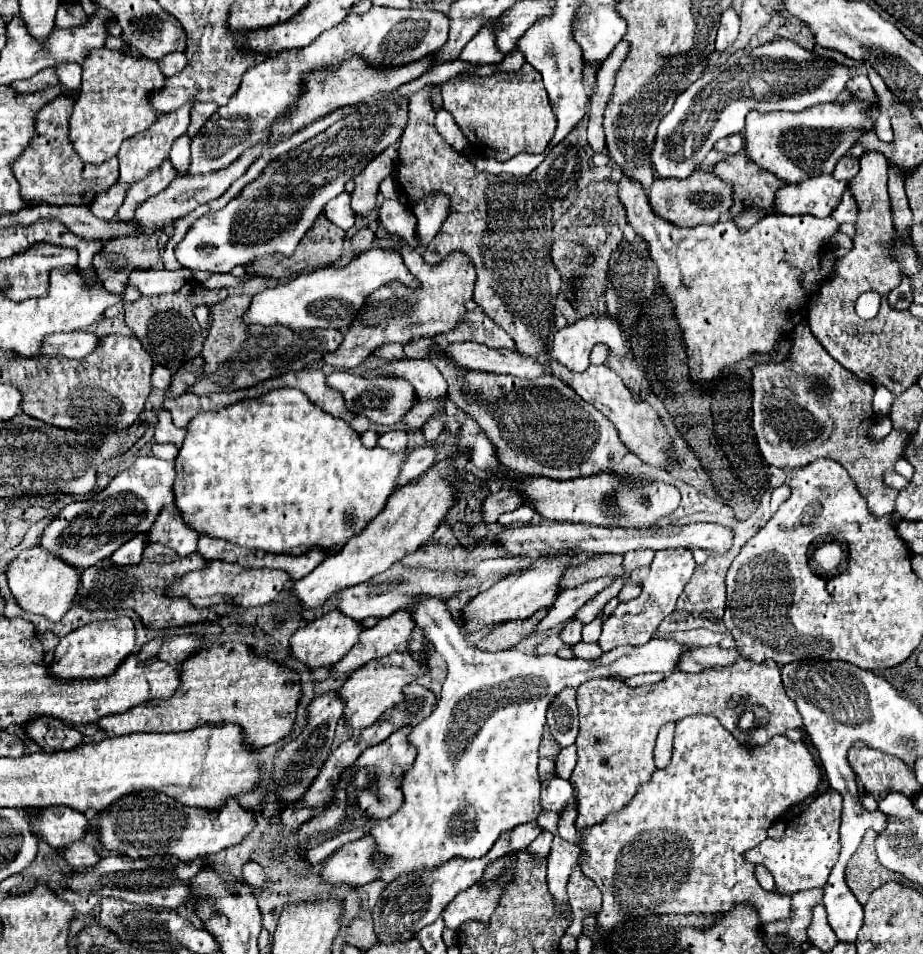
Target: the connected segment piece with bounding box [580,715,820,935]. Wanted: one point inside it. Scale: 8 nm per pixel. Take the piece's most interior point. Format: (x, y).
(678, 847)

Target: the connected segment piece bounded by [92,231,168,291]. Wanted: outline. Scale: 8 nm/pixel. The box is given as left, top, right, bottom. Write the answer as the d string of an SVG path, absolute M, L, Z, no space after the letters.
M154 231L154 235L136 235L136 237L114 237L104 243L102 251L94 257L94 271L108 291L122 291L132 269L150 269L160 259L160 249L166 245L168 237L164 231Z

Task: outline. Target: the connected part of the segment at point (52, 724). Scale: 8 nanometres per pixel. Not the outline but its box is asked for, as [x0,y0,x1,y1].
[24,717,84,751]

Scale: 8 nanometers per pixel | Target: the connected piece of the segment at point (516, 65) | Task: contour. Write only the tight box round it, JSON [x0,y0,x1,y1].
[496,51,526,71]

